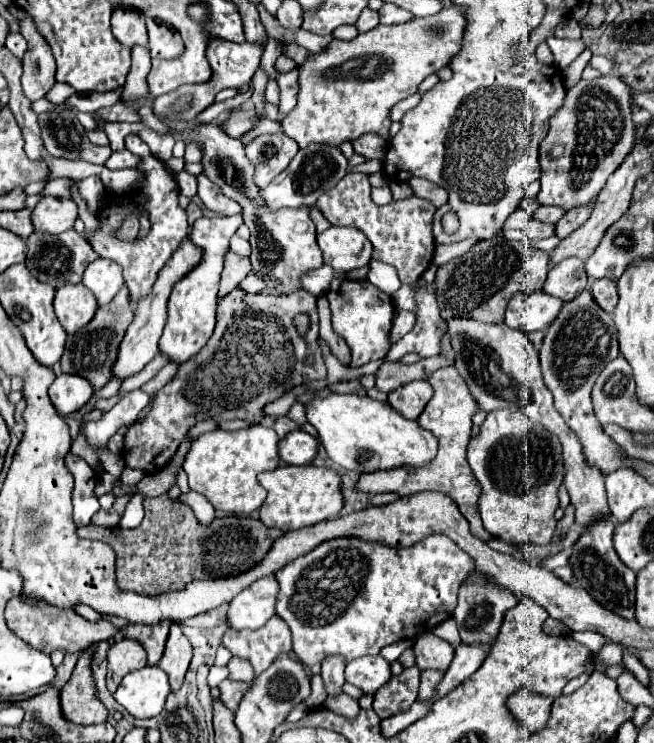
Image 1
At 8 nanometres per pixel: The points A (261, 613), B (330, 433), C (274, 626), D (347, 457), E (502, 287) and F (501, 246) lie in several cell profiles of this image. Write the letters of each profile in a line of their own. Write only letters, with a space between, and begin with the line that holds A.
A
B D
C
E F

